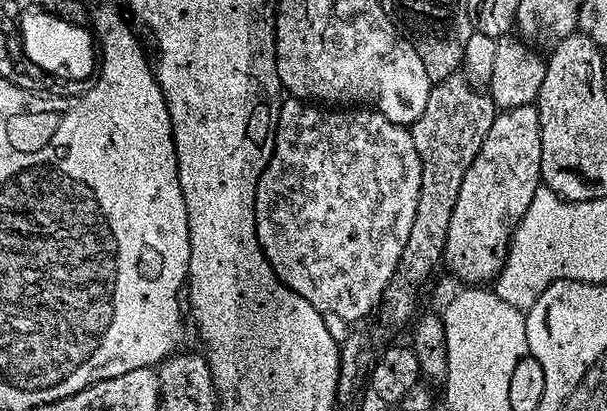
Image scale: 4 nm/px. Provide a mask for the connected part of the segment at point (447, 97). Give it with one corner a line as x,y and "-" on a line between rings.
462,74
439,80
431,87
424,114
420,114
418,121
410,128
422,167
416,218
412,218
408,243
404,246
404,254
400,254
396,274
392,274
390,279
393,286
383,292
378,303
378,321
374,324
376,335
386,338
397,330
398,324
409,325
415,319
419,311
418,288
424,287
434,267
443,263
442,251
446,245
448,222
452,222
452,209
456,206
456,194
460,194
460,182
464,182
464,174
468,174
472,158
480,154
480,146
484,146
484,138
492,127
495,115
494,99
485,91
477,92

